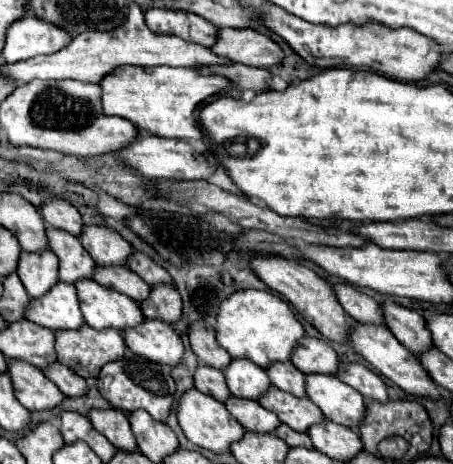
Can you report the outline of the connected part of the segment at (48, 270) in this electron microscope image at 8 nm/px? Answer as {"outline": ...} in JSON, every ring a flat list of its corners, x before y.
{"outline":[[24,252,20,254,16,274,30,298,40,298,58,282,58,258,54,252]]}

